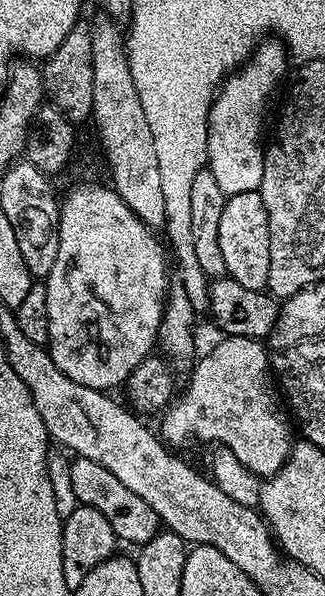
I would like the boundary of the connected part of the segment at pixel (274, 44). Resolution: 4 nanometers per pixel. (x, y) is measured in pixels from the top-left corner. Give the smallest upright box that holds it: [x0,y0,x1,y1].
[206,38,290,197]

